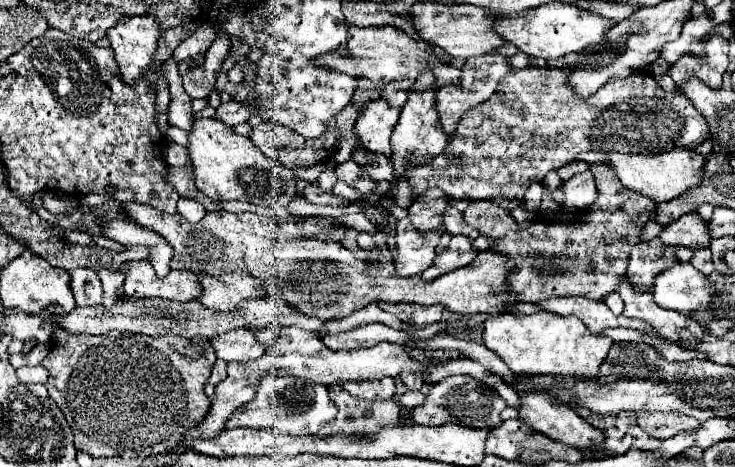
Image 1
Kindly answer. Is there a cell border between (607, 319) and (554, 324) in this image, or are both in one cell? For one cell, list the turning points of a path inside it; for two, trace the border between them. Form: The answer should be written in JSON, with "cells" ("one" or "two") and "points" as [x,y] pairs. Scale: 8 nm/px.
{"cells":"two","points":[[543,311],[559,314],[559,316],[577,316],[577,318],[583,321],[583,324],[585,324],[591,334],[599,335]]}

